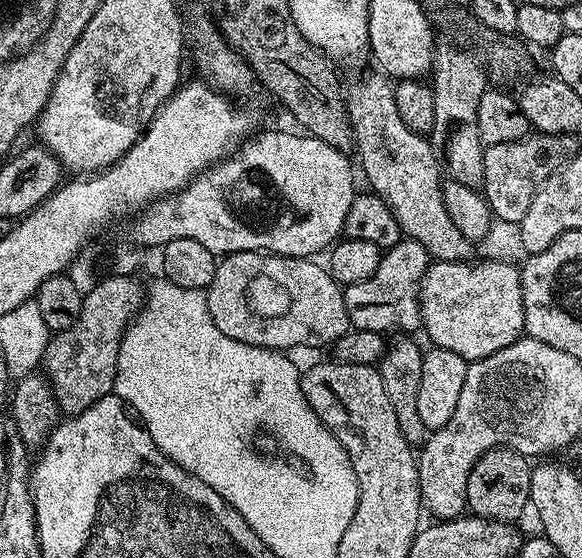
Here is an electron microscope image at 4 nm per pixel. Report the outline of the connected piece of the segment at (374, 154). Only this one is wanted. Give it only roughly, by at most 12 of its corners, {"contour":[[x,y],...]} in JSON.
{"contour":[[394,85],[345,94],[369,188],[434,261],[472,243],[444,207],[440,157]]}

